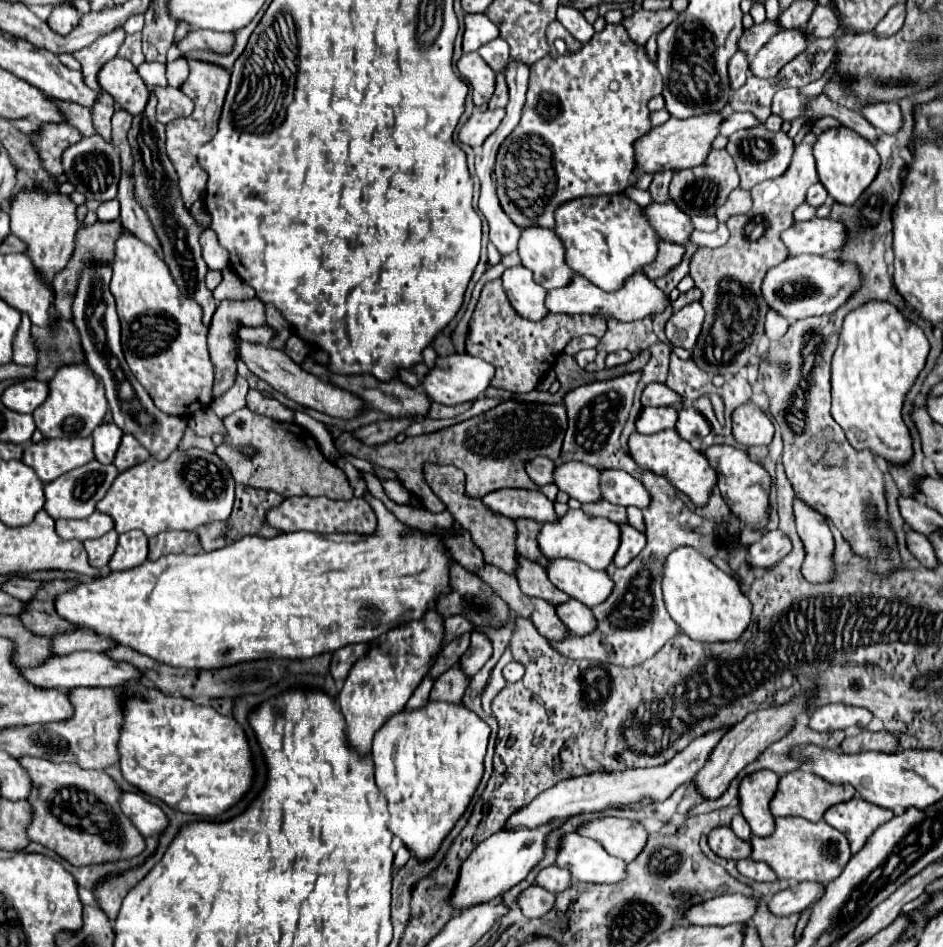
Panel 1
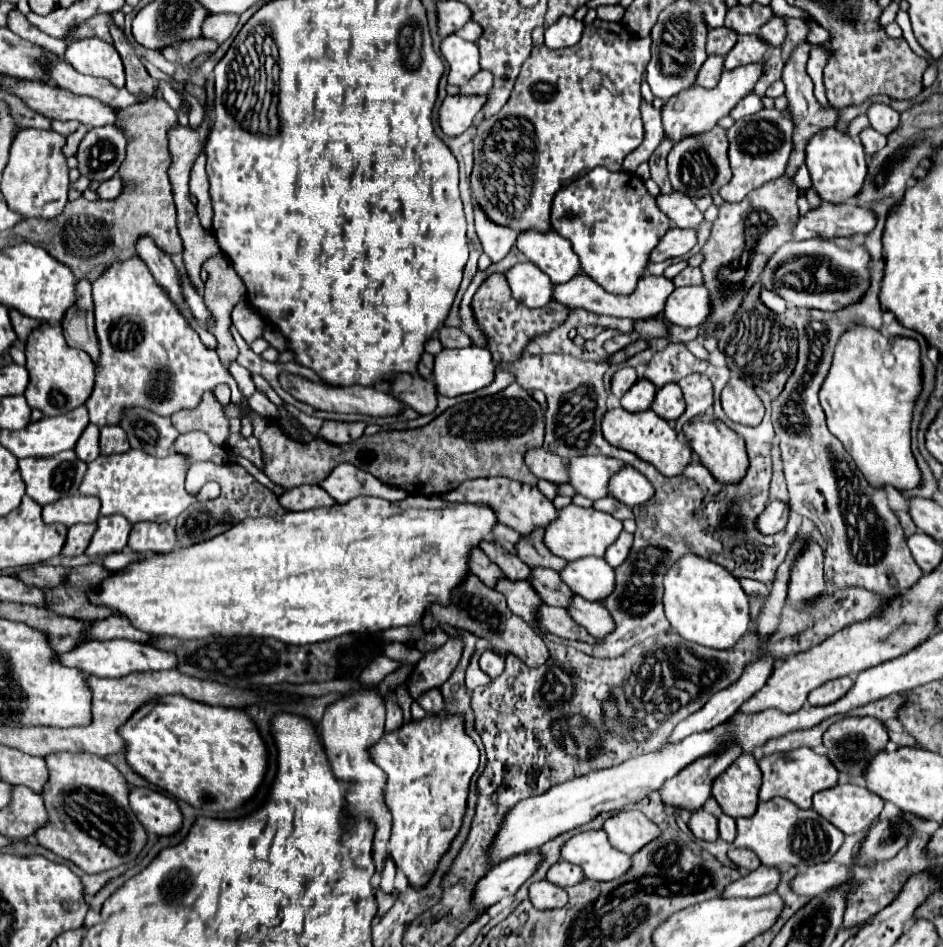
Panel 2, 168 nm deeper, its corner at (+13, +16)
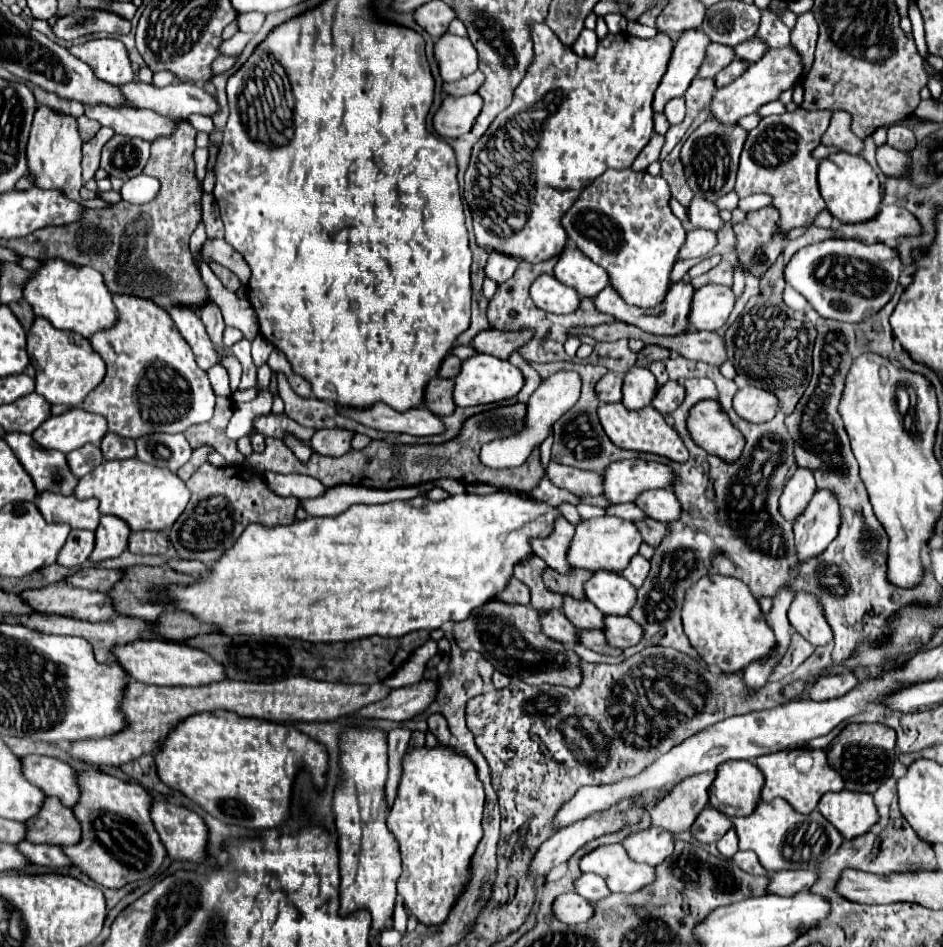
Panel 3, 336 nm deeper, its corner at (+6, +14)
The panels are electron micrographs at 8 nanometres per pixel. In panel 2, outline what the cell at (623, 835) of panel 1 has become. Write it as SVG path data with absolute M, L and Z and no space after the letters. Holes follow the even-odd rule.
M622 810L604 820L602 828L608 834L610 844L624 854L638 852L660 834L660 828L656 828L656 824L640 810Z

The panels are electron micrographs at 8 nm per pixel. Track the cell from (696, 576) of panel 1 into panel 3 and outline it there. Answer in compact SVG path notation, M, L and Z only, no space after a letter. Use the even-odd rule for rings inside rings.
M705 576L699 582L695 582L685 596L683 606L683 628L691 642L691 646L697 650L697 654L703 658L707 666L717 666L725 674L739 674L743 672L751 662L757 662L761 658L769 658L775 650L775 634L771 626L767 626L767 620L759 608L757 598L749 592L749 588L737 580L727 576Z

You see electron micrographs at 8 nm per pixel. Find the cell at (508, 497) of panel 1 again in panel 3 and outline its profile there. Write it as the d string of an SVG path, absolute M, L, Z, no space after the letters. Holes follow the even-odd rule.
M559 518L555 522L555 530L551 532L549 538L543 540L533 540L533 552L545 560L545 564L553 570L557 570L559 574L571 574L571 564L567 562L567 550L571 544L575 528L565 520Z

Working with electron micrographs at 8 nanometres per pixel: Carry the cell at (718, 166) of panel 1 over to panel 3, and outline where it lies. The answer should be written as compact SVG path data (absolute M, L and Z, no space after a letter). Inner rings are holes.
M707 120L703 122L683 144L681 158L685 164L685 174L689 188L711 202L717 198L729 194L735 184L739 154L743 150L747 138L747 130L743 130L739 124L719 124L719 120Z

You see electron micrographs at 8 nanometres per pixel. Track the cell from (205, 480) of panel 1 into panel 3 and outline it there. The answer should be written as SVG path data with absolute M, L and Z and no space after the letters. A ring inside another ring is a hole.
M137 458L101 462L91 474L77 482L73 494L81 500L97 498L101 514L121 518L131 532L171 528L191 498L185 482L175 472L139 462Z

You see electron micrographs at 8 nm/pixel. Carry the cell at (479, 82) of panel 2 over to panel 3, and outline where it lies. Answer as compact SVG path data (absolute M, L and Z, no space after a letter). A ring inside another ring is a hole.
M477 70L475 74L461 78L457 82L443 82L443 92L451 94L451 96L465 96L465 94L473 94L479 90L479 86L483 84L483 74Z

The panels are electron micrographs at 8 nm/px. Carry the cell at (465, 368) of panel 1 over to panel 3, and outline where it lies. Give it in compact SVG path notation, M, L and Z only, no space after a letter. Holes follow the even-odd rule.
M477 354L469 360L463 360L461 372L455 378L455 404L461 408L467 406L477 406L477 404L491 404L491 402L501 402L509 400L519 394L523 388L525 378L519 368L515 368L509 360L499 360L491 354Z

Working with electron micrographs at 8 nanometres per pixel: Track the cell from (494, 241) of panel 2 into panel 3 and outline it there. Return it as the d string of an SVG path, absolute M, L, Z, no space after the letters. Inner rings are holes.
M489 252L489 260L487 260L487 266L485 266L485 276L489 280L493 280L495 284L503 284L513 276L517 264L519 262L515 258L507 258L499 252Z

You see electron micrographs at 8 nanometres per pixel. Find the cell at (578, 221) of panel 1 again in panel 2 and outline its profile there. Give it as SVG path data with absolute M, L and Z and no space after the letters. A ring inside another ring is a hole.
M594 168L592 172L576 178L568 186L560 188L552 202L552 230L572 242L574 252L580 258L582 270L596 280L602 288L612 294L632 294L636 288L636 280L642 276L644 266L648 264L650 250L658 244L664 232L670 228L668 216L664 216L654 198L646 192L642 180L630 172L610 172L606 168Z

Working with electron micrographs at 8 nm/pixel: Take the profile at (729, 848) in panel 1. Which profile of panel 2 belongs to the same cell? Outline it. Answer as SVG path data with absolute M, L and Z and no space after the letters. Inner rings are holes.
M704 808L696 810L690 816L688 828L700 840L706 840L706 842L716 842L718 840L718 818L714 814L710 814L708 810L704 810Z

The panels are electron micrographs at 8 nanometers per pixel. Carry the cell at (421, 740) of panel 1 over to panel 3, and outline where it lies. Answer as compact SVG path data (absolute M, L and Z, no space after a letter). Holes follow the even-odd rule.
M437 746L433 750L427 748L407 750L403 758L403 776L399 784L399 794L389 812L387 826L391 826L391 834L395 834L395 840L399 842L403 866L401 878L397 882L399 896L403 898L407 914L415 916L425 926L441 926L471 880L469 878L471 858L483 836L481 828L483 802L485 792L477 778L477 768L473 766L471 760L443 746Z

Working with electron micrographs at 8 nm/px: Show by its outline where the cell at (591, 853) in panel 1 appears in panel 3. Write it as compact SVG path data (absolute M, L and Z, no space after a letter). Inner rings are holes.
M621 844L599 846L581 858L583 872L599 874L611 892L631 894L655 882L655 870L647 864L639 864L629 858Z

